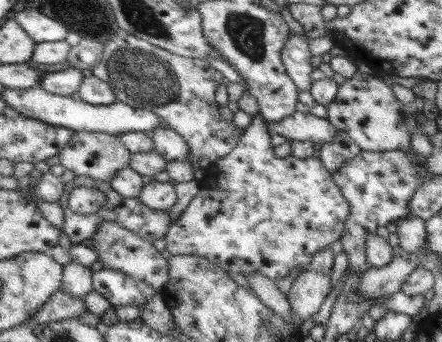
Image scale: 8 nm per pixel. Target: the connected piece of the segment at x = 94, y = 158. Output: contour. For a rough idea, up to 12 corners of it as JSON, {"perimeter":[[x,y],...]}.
{"perimeter":[[76,131],[58,157],[77,176],[111,182],[132,163],[117,134]]}

